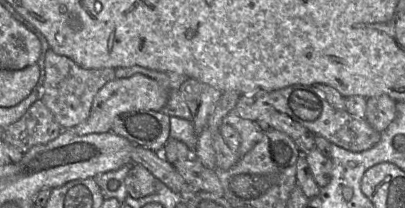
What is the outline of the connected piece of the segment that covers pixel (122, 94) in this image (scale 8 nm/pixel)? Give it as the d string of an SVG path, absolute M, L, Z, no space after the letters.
M143 74L116 78L96 93L88 118L70 130L78 135L110 132L115 118L120 114L136 110L161 111L168 101L169 91L158 81Z

